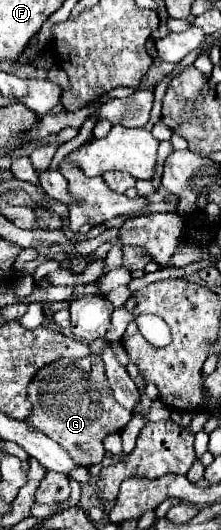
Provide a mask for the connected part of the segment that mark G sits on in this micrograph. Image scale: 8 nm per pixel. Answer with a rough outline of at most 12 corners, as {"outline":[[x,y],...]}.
{"outline":[[98,354],[40,368],[26,422],[86,468],[132,412]]}

